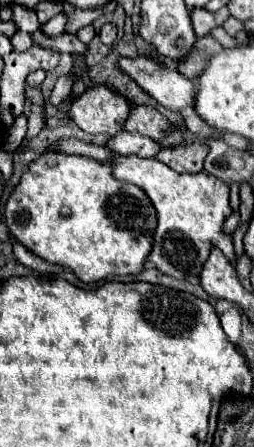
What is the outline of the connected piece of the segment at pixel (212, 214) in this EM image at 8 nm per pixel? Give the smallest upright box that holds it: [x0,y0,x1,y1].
[114,155,236,279]

